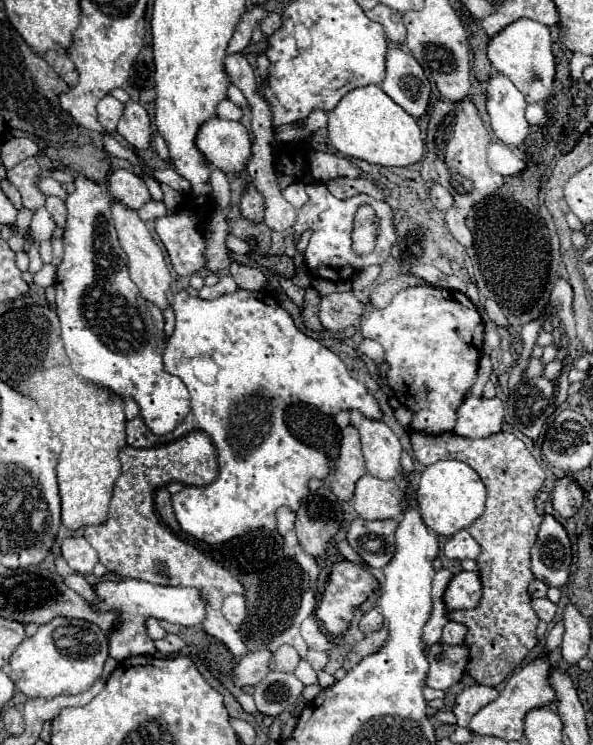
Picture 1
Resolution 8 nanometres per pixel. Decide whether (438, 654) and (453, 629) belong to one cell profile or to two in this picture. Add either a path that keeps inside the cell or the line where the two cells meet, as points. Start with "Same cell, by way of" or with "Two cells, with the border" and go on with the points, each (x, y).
Two cells, with the border (439, 643), (458, 645), (464, 642)

